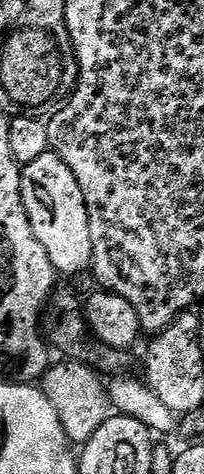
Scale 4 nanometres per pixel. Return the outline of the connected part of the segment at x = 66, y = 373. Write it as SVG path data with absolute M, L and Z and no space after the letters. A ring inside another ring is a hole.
M70 359L58 360L49 367L40 380L44 397L55 407L69 443L82 446L97 432L111 413L112 407L103 377L89 366Z

